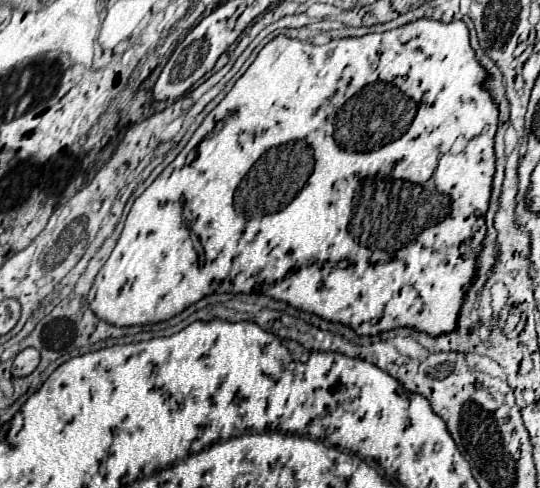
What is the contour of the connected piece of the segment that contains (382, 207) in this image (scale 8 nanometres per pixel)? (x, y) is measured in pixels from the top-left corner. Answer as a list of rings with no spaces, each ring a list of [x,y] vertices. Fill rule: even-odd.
[[[420,18],[384,34],[330,40],[324,46],[276,36],[258,52],[256,60],[236,80],[226,98],[204,118],[204,122],[192,134],[176,160],[168,164],[168,168],[164,168],[162,174],[134,200],[118,244],[106,264],[100,268],[90,288],[90,310],[100,320],[114,326],[156,324],[180,314],[204,296],[212,294],[212,290],[232,294],[248,292],[264,294],[288,302],[298,310],[316,314],[328,322],[344,324],[352,328],[358,336],[374,336],[386,330],[394,330],[394,326],[414,326],[414,330],[426,330],[426,334],[450,334],[450,330],[458,326],[458,310],[462,308],[462,298],[476,278],[476,262],[486,238],[484,214],[490,204],[492,180],[496,170],[496,156],[492,146],[498,128],[498,104],[494,102],[492,92],[482,86],[484,80],[486,68],[476,60],[476,54],[470,46],[468,28],[462,20],[444,24]],[[460,138],[464,138],[464,148],[456,152],[454,144]],[[192,150],[196,150],[196,158],[192,162],[186,162],[186,156]],[[188,230],[196,234],[194,238],[198,240],[198,254],[192,246]],[[410,242],[414,242],[414,250],[402,250],[402,246],[410,246]]]

